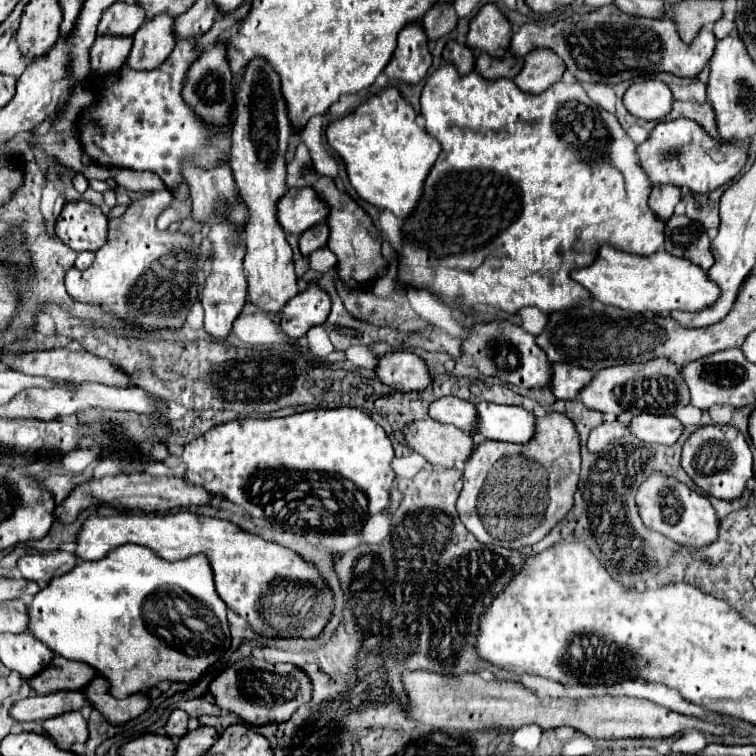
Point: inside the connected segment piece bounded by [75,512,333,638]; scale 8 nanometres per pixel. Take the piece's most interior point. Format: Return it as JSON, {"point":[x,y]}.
{"point":[274,590]}

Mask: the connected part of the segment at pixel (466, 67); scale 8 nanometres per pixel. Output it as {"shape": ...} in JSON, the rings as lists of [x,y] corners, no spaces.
{"shape":[[[449,40],[443,50],[443,62],[451,62],[457,66],[459,74],[465,76],[475,68],[475,54],[469,46],[459,44],[457,40]]]}

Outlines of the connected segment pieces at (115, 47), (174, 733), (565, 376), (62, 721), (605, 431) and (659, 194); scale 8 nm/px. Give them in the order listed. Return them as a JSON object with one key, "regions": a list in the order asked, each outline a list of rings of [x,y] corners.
{"regions":[[[[97,36],[91,48],[91,74],[113,74],[129,56],[131,38],[127,36]]],[[[175,708],[175,710],[171,712],[167,724],[165,724],[167,736],[171,736],[171,738],[181,738],[181,736],[187,732],[187,720],[189,720],[189,716],[187,716],[181,708]]],[[[551,364],[553,376],[549,388],[559,400],[575,400],[577,392],[593,378],[593,372],[573,364]]],[[[67,712],[61,716],[49,718],[43,722],[43,728],[59,748],[69,748],[75,742],[83,744],[89,736],[87,722],[81,716],[81,712]]],[[[615,420],[611,424],[599,424],[597,428],[591,430],[589,440],[587,440],[587,448],[592,453],[602,452],[607,444],[611,444],[613,440],[617,440],[617,438],[621,438],[625,434],[629,434],[625,422]]],[[[655,184],[653,192],[649,196],[649,206],[653,208],[653,212],[657,212],[657,216],[661,216],[663,220],[669,220],[673,214],[675,204],[681,200],[681,192],[677,186],[673,184]]]]}

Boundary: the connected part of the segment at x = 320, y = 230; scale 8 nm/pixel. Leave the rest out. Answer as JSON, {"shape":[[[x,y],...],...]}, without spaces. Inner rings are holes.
{"shape":[[[321,222],[315,228],[309,228],[309,230],[305,230],[301,234],[301,238],[299,238],[299,250],[301,250],[303,256],[309,256],[315,250],[325,248],[327,240],[329,240],[329,226],[325,222]]]}

